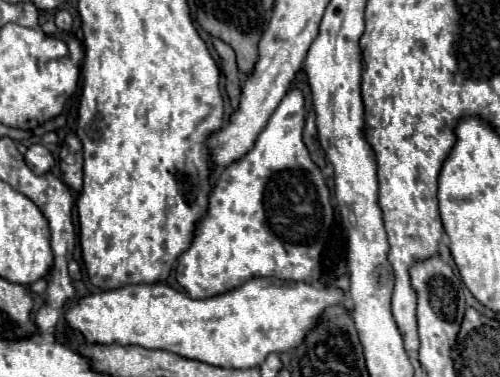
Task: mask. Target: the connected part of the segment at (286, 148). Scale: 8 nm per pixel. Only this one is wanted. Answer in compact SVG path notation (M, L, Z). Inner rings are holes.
M299 88L285 94L273 112L267 128L259 134L253 150L237 164L219 172L209 194L207 214L197 220L191 246L179 256L177 282L191 298L211 298L241 286L251 278L279 278L311 284L319 278L321 250L329 238L333 224L333 206L327 182L319 166L311 160L307 146L301 140L305 124L305 100Z

